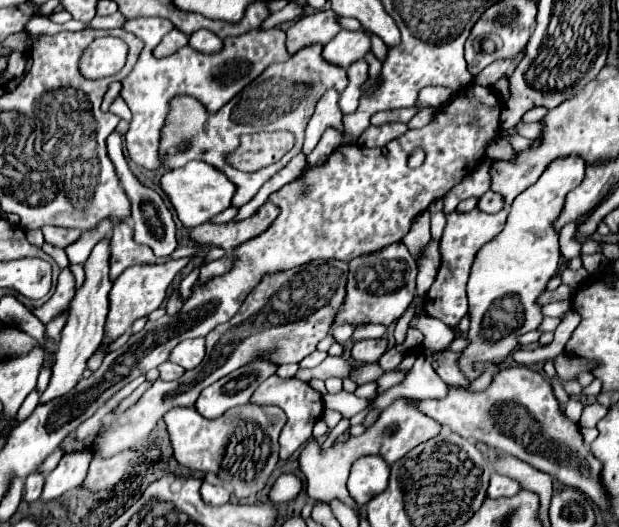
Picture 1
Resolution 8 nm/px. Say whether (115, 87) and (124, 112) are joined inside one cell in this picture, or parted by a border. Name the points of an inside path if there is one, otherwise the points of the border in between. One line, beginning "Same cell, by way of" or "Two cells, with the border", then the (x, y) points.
Two cells, with the border (109, 113), (109, 108), (111, 104), (114, 102), (116, 98), (120, 97)

